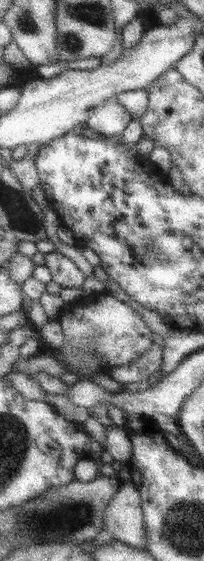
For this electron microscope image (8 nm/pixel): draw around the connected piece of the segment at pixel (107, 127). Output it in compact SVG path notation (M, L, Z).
M114 97L95 111L86 127L109 136L122 136L134 121L133 113Z

